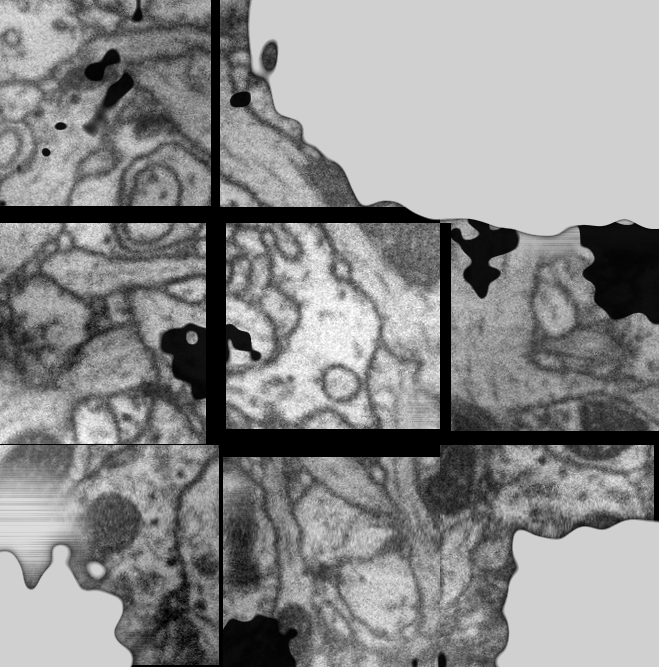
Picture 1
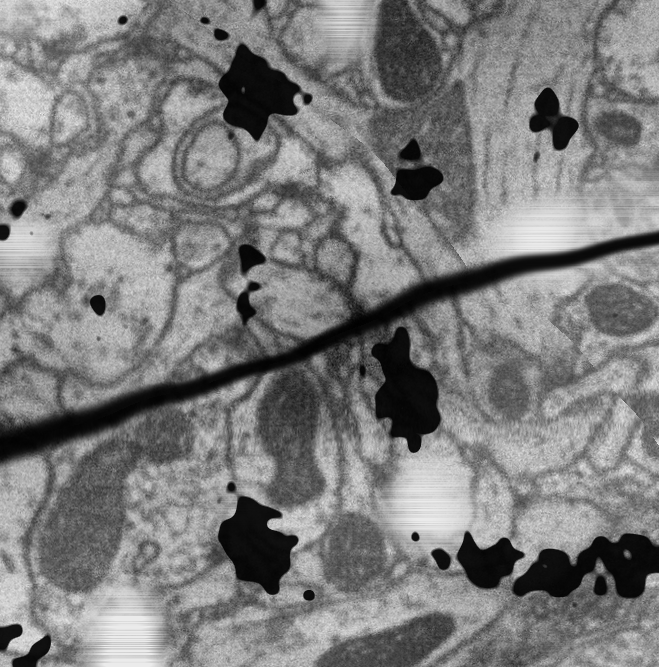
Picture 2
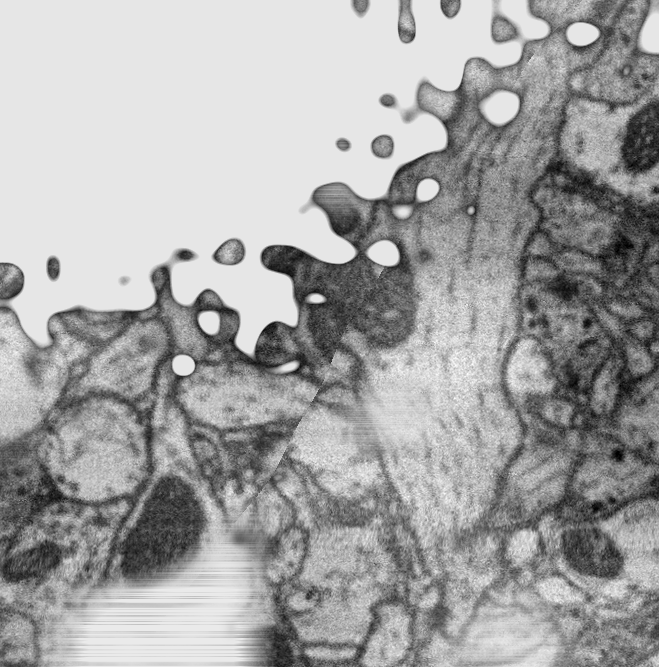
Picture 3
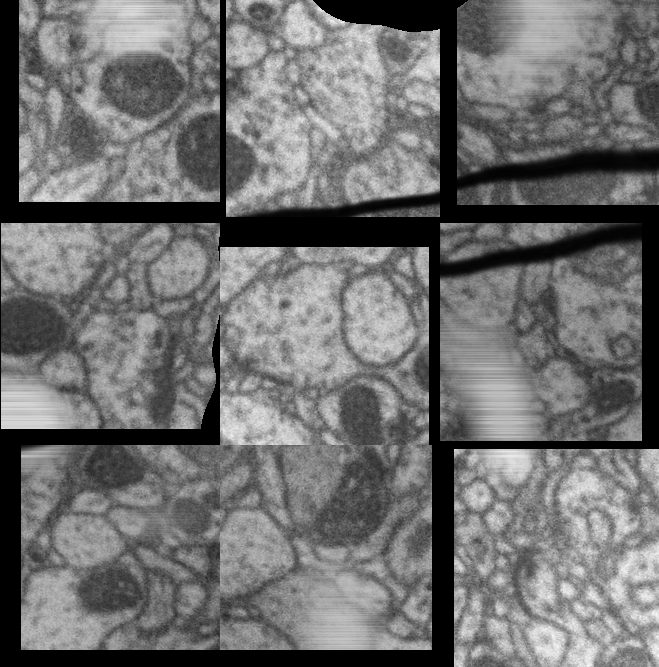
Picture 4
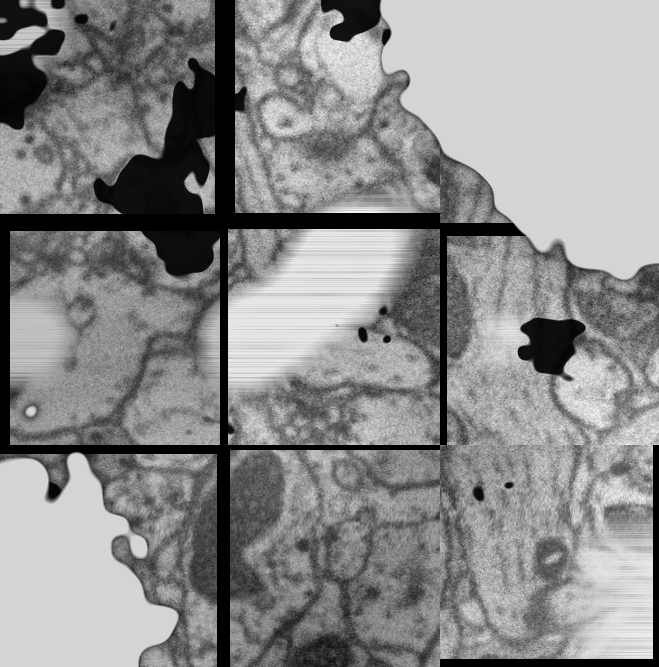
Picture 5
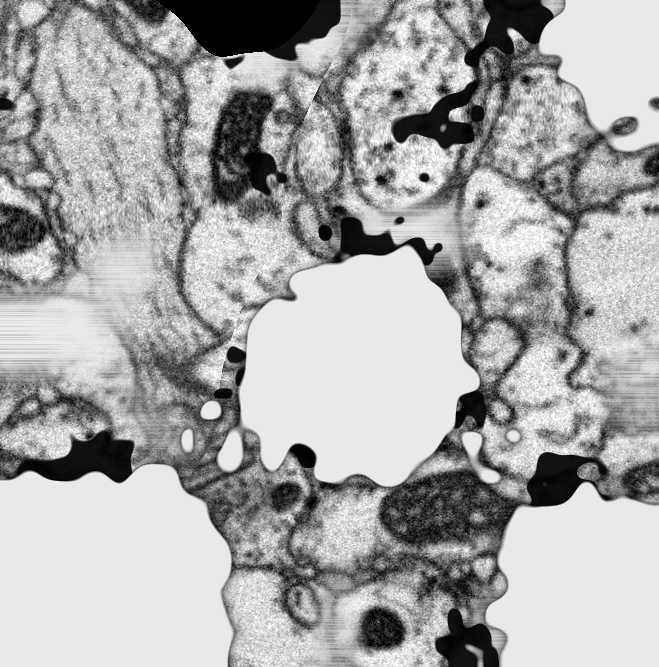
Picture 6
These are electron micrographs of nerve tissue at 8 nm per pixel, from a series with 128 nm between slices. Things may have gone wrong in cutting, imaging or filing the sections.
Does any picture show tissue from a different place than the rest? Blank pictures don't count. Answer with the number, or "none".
4

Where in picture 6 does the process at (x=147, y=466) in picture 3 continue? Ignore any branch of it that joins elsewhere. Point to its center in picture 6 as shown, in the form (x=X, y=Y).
(x=513, y=245)

